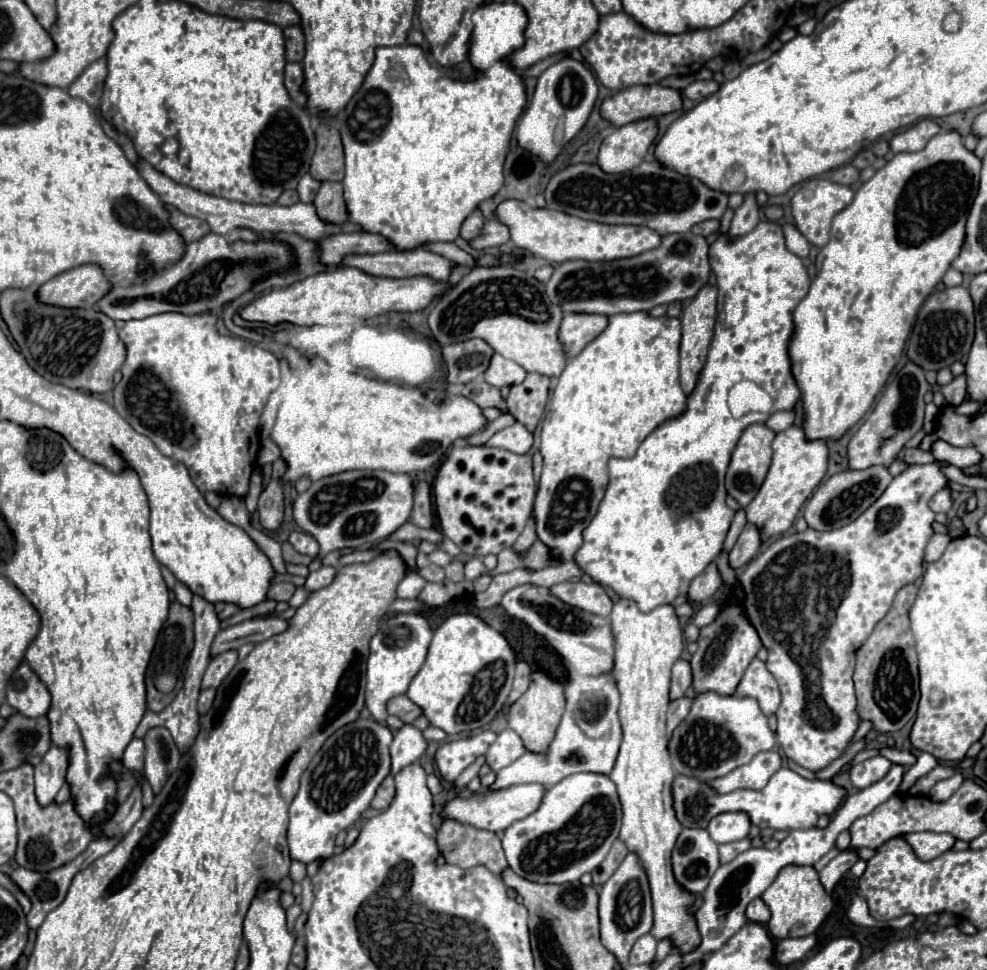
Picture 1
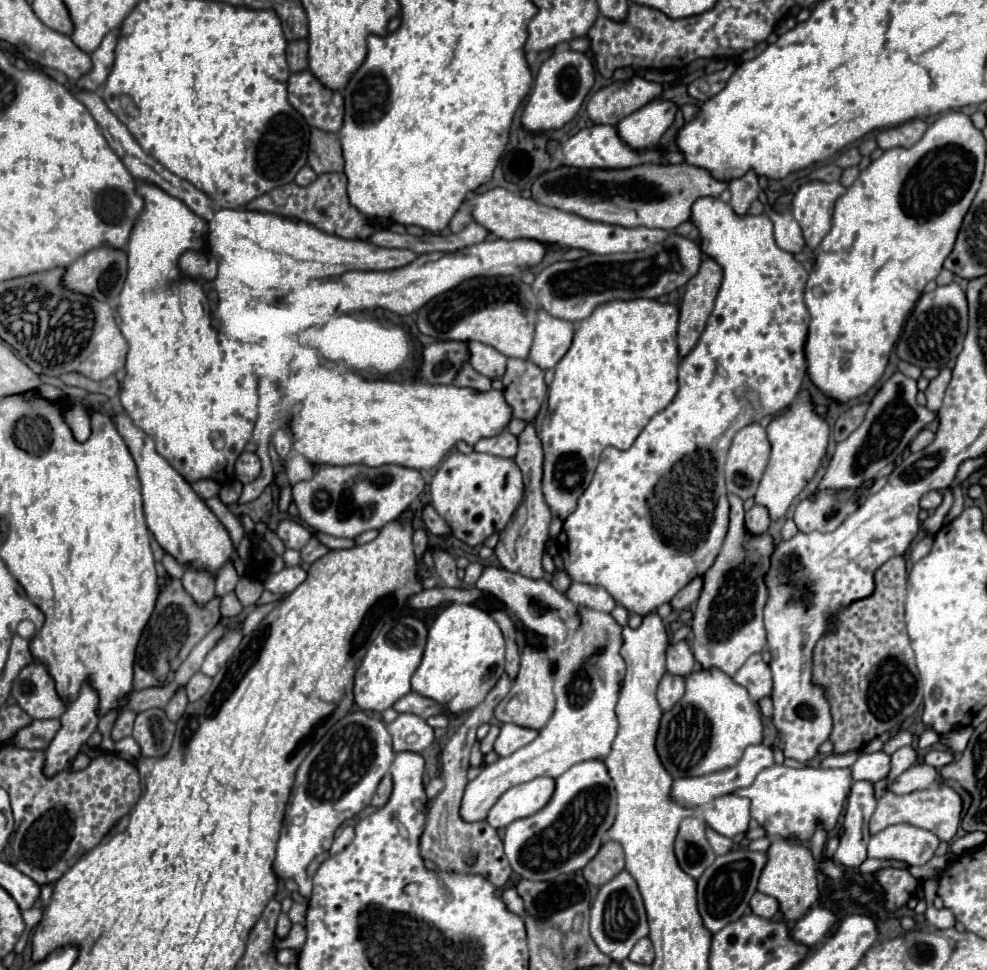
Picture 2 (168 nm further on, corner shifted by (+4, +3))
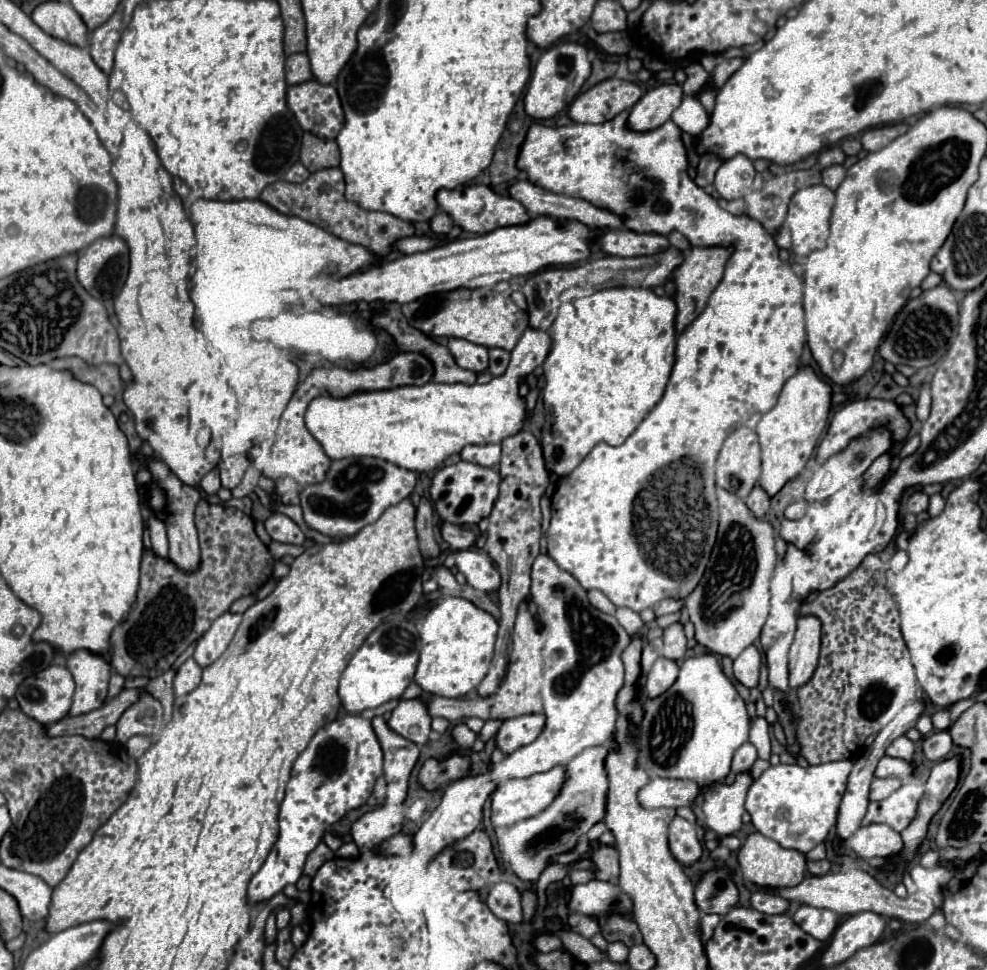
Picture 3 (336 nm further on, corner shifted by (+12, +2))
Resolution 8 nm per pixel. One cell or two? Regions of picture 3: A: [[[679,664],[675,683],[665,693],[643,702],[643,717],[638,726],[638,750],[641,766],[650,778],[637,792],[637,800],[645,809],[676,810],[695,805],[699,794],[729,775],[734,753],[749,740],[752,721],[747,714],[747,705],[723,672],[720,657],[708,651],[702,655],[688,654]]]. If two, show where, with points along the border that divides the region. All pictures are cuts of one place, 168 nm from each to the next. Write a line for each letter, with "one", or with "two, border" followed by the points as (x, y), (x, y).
A: two, border (650, 776), (691, 780), (701, 792)

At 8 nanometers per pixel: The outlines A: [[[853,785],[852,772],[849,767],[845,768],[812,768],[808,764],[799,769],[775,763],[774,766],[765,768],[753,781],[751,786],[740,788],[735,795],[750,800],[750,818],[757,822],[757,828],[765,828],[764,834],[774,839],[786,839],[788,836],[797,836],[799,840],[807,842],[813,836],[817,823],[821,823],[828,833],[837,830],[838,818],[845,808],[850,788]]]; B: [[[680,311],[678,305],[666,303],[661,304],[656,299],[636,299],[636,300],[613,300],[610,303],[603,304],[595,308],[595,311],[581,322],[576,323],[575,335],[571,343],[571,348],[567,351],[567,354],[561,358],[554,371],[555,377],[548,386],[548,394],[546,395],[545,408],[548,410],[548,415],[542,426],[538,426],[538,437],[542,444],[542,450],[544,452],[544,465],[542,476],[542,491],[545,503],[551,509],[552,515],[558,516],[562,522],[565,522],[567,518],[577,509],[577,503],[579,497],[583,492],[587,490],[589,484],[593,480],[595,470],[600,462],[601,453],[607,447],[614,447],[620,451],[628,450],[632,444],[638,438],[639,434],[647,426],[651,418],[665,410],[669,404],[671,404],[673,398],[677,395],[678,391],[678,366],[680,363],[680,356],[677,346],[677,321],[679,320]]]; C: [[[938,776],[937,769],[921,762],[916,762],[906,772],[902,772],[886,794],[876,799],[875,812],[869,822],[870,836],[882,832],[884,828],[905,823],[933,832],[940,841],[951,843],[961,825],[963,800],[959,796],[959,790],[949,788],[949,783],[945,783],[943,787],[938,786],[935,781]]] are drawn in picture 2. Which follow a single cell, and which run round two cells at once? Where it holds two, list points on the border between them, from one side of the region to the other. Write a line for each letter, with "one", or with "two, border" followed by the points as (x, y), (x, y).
A: one
B: one
C: two, border (936, 784), (904, 794), (888, 791)

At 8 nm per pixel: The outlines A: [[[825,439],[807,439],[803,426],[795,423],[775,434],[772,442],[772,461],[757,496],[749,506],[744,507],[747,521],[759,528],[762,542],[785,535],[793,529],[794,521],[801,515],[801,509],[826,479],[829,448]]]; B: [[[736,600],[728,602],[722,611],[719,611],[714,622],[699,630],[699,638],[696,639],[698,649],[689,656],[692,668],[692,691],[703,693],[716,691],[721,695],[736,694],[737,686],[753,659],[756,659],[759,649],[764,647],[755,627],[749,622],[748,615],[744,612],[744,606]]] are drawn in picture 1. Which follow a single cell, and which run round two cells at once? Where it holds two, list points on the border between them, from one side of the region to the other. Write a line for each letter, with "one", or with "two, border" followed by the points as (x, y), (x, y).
A: one
B: one

